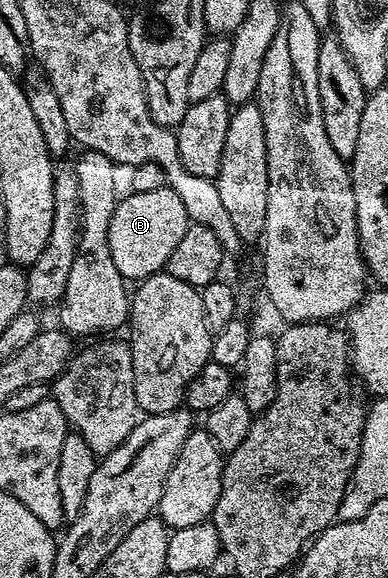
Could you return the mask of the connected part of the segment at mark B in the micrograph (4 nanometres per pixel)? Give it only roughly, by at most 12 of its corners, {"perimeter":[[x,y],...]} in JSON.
{"perimeter":[[170,186],[120,197],[110,255],[124,280],[166,267],[189,219]]}

